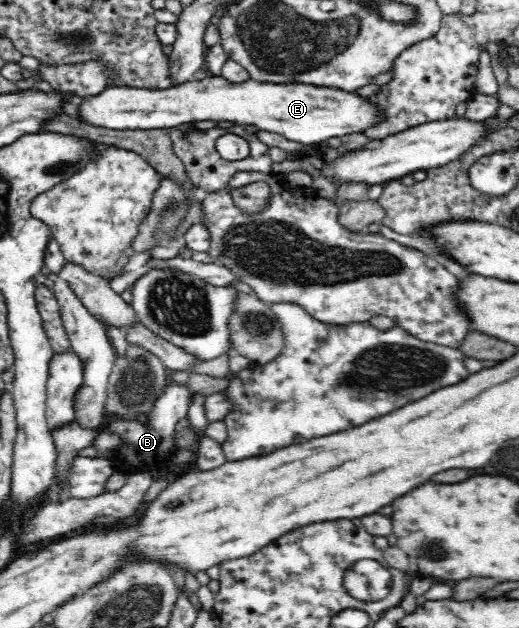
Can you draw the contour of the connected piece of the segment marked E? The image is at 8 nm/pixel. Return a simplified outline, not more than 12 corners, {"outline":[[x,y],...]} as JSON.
{"outline":[[208,76],[110,87],[84,123],[167,129],[212,120],[302,144],[381,116],[353,92]]}

